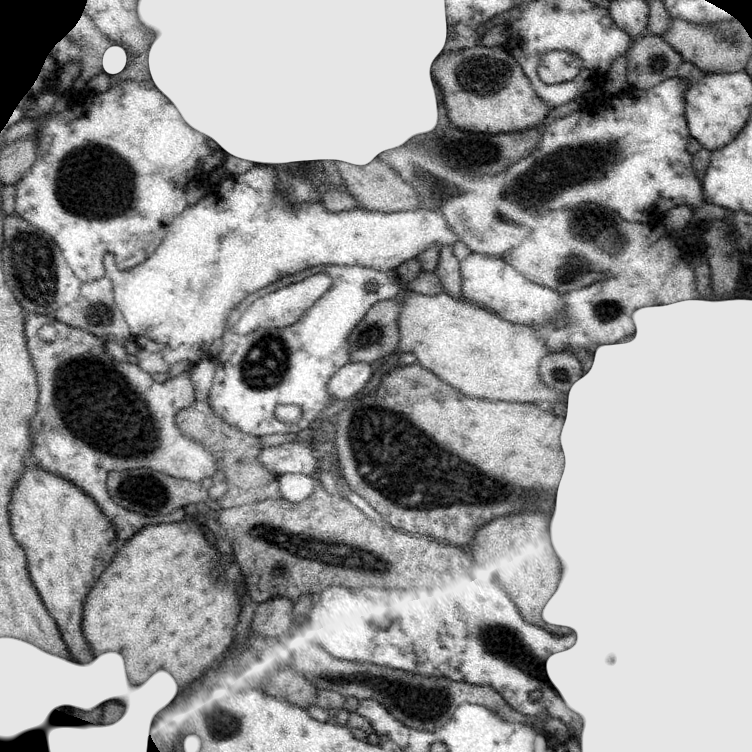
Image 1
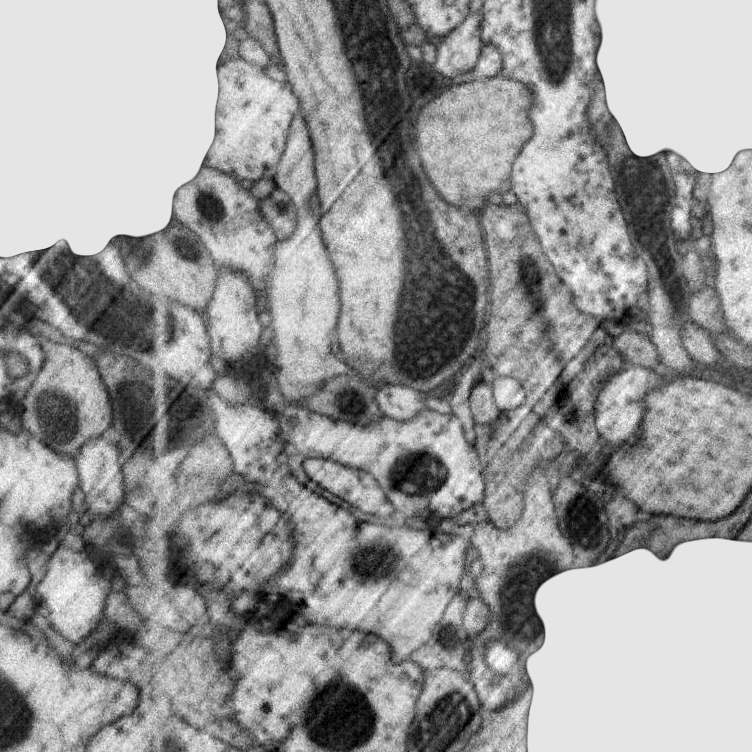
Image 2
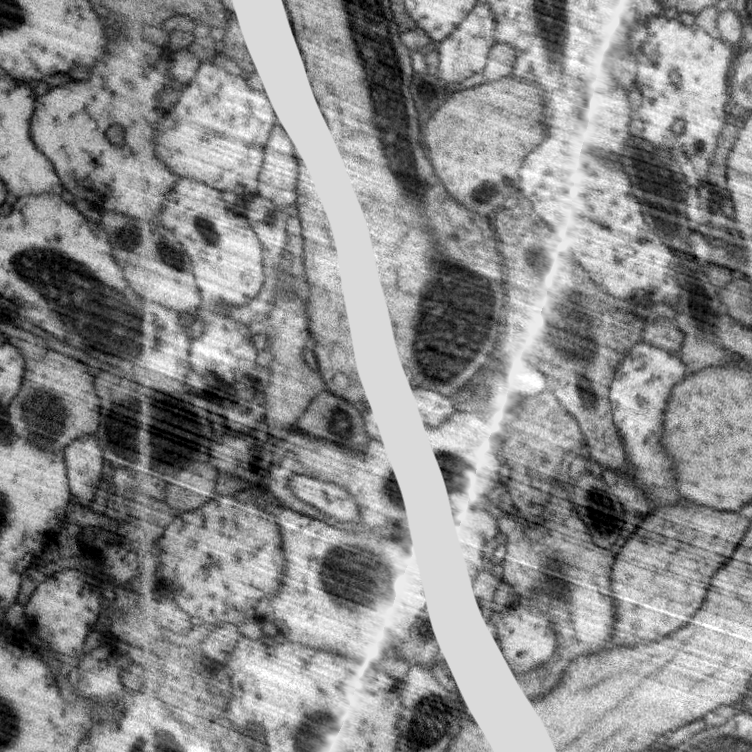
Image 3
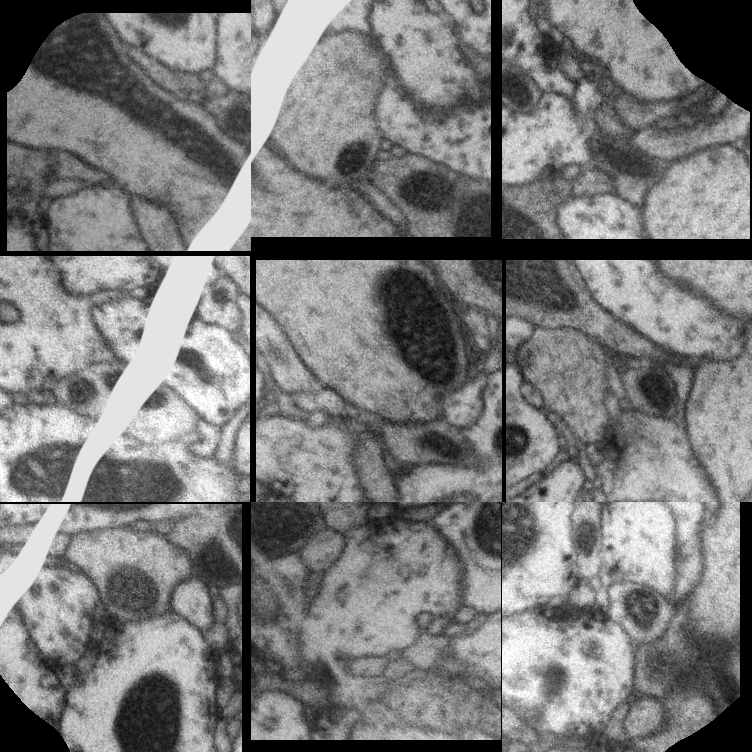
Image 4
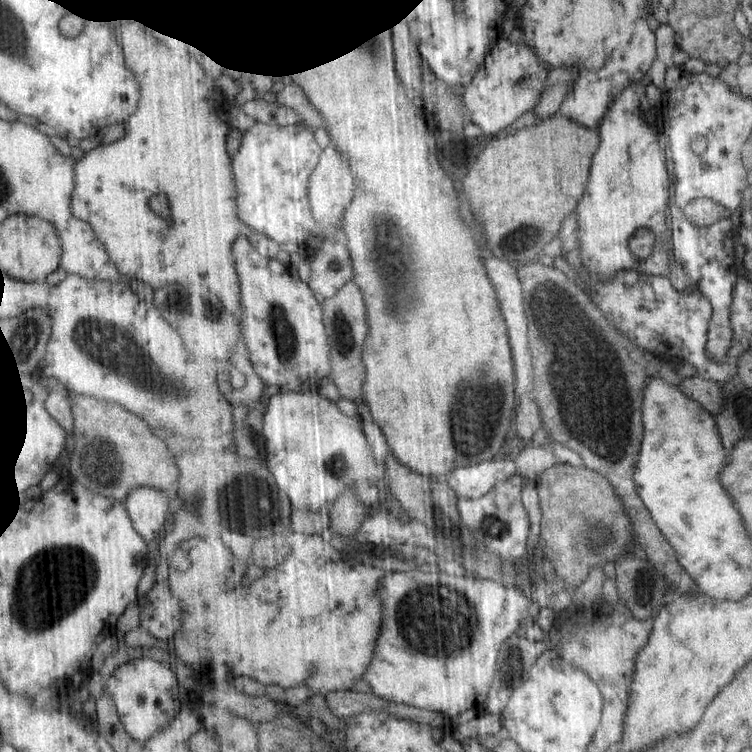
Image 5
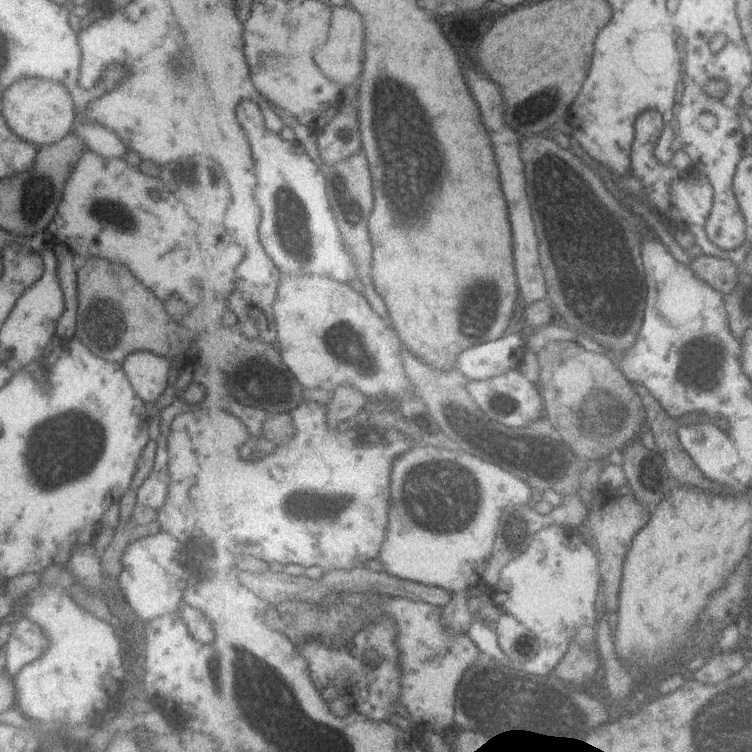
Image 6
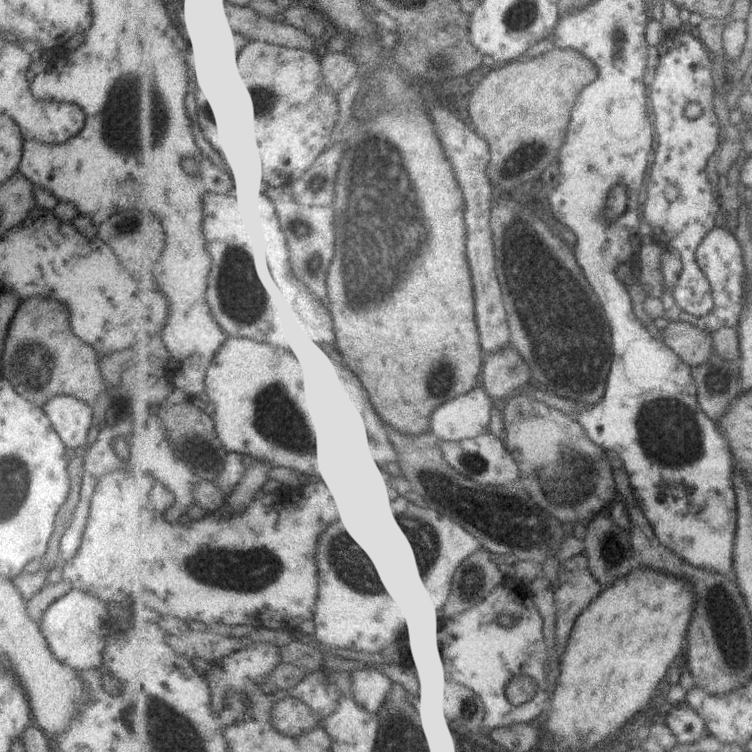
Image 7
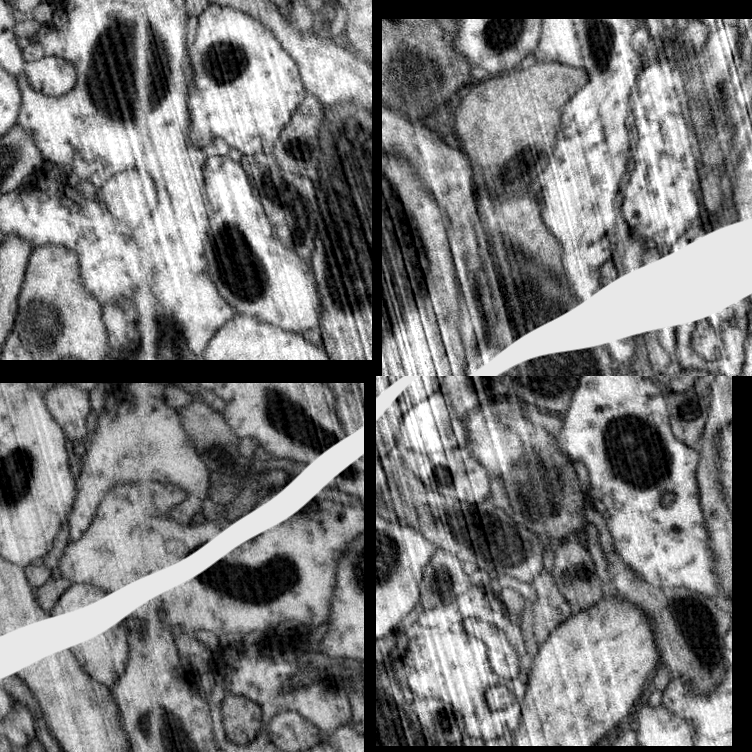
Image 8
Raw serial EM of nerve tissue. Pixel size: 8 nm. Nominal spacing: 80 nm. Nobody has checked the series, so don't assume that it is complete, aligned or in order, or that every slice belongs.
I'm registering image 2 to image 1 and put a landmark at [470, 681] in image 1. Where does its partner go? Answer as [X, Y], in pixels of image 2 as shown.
[604, 150]

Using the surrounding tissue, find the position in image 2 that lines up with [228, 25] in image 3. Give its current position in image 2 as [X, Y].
[253, 9]

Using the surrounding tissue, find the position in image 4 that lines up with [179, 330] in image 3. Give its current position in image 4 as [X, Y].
[208, 453]

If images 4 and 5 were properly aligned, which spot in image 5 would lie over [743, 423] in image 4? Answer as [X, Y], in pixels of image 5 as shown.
[699, 659]

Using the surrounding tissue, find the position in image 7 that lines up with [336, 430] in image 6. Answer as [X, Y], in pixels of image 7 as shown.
[254, 493]

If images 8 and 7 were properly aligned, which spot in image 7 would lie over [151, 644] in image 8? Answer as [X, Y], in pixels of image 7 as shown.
[136, 631]

